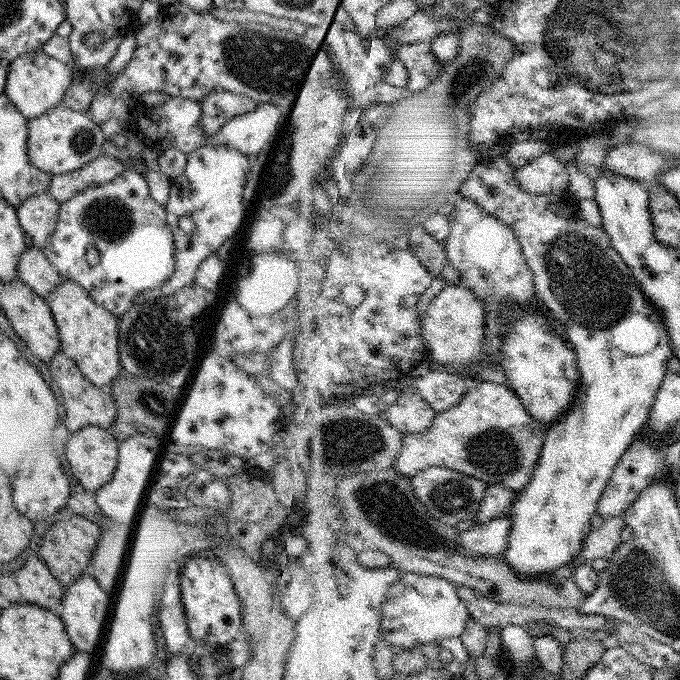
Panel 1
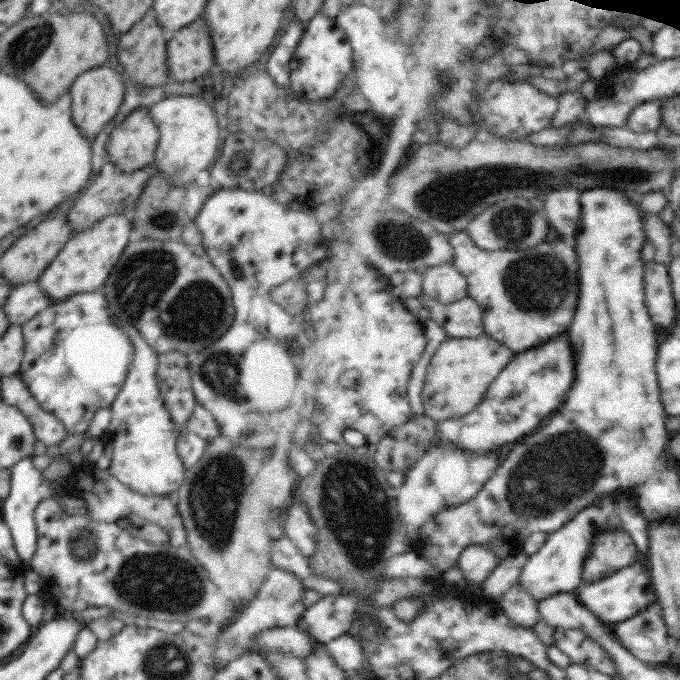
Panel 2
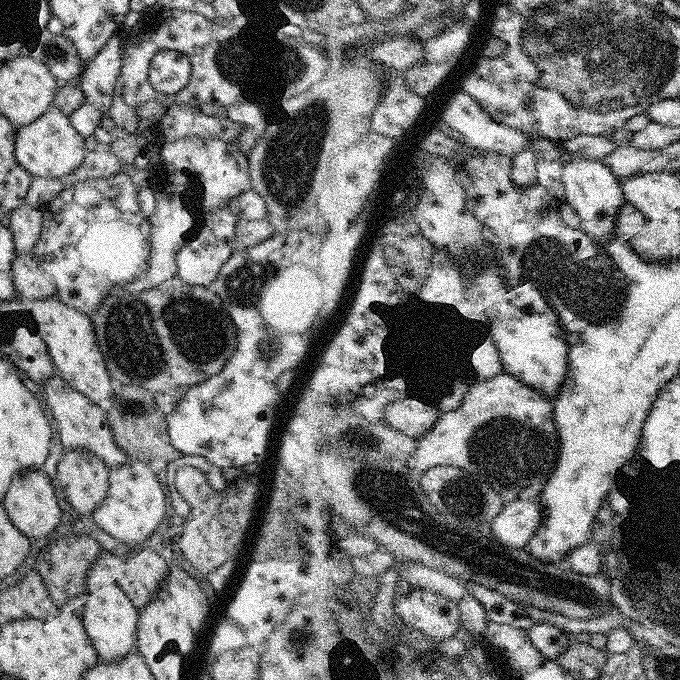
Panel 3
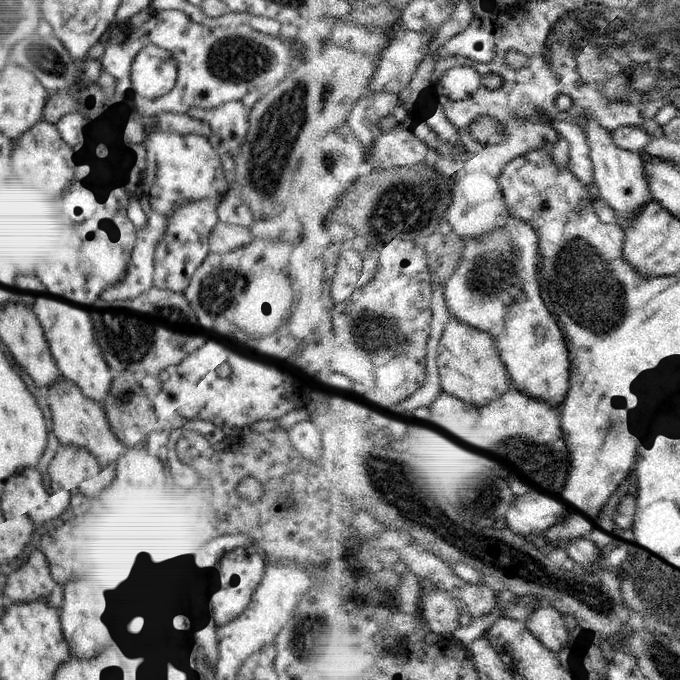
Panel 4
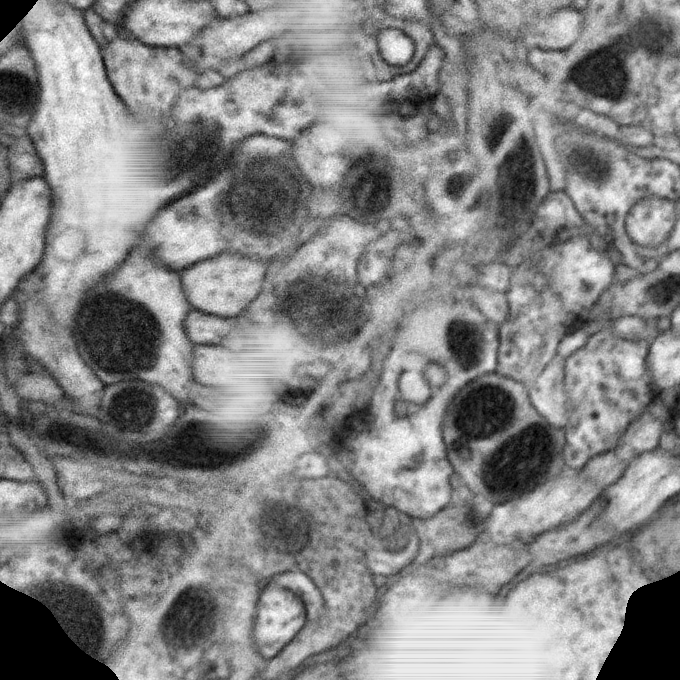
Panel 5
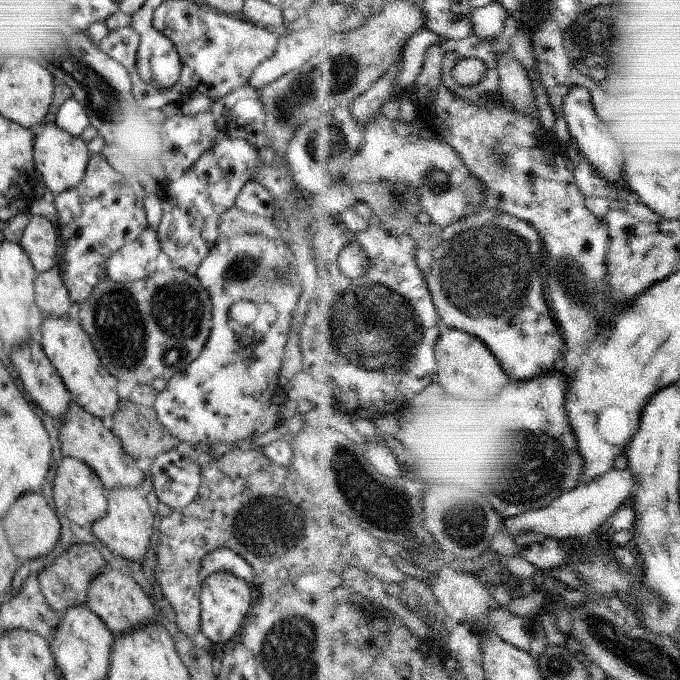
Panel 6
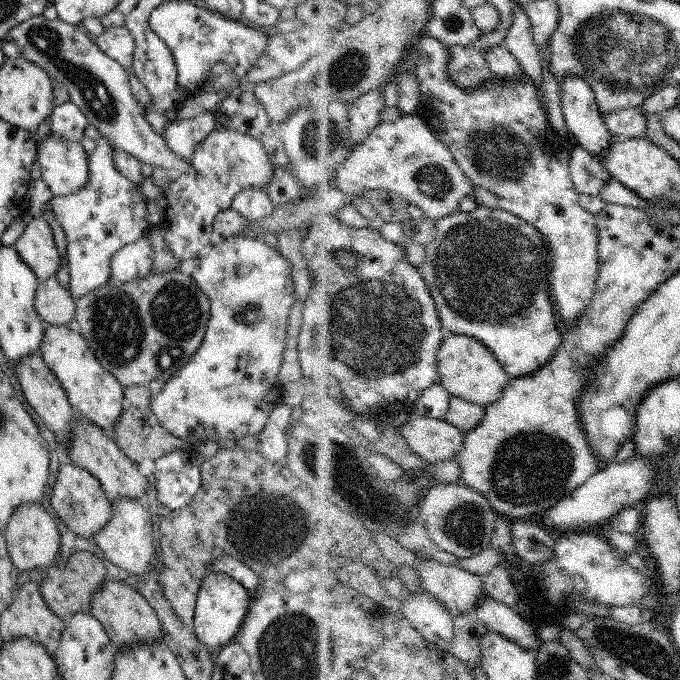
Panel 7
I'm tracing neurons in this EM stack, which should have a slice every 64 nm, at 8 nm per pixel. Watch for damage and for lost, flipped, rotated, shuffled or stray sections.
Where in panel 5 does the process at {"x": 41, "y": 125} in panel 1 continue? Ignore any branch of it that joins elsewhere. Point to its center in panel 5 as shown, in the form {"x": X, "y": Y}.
{"x": 676, "y": 357}

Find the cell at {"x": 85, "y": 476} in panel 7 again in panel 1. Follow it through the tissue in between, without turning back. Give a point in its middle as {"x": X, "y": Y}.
{"x": 92, "y": 453}

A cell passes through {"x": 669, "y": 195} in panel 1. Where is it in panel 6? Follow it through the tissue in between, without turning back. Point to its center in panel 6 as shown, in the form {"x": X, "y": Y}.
{"x": 647, "y": 248}

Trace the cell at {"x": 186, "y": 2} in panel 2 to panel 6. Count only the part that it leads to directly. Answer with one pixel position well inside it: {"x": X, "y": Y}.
{"x": 82, "y": 647}

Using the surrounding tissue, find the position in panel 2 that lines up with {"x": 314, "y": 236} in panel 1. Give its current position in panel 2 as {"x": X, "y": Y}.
{"x": 294, "y": 437}

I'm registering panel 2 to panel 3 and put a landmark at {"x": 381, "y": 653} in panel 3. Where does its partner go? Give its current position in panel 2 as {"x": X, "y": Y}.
{"x": 490, "y": 49}

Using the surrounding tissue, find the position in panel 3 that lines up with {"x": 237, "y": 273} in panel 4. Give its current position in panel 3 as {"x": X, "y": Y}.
{"x": 263, "y": 267}

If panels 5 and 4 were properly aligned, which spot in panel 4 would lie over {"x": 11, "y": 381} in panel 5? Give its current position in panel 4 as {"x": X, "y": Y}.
{"x": 590, "y": 554}

